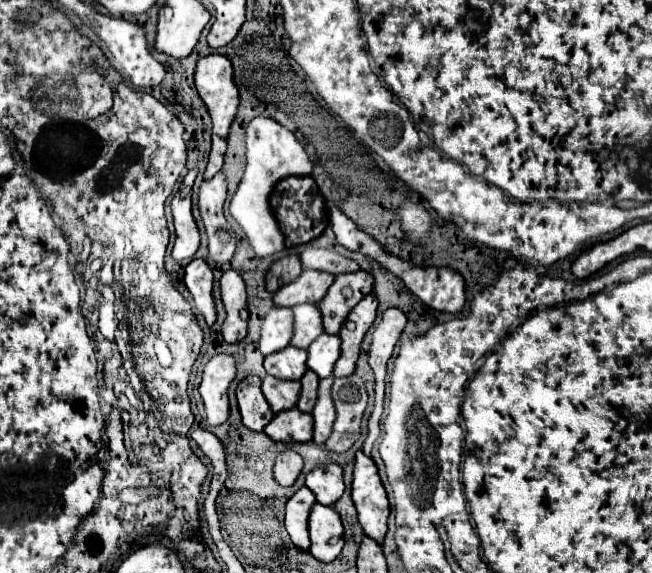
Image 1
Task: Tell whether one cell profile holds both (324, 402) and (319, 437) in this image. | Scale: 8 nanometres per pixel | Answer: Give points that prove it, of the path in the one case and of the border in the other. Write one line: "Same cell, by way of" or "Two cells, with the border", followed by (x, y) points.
Same cell, by way of (318, 436)

